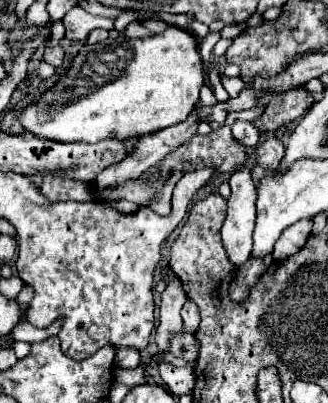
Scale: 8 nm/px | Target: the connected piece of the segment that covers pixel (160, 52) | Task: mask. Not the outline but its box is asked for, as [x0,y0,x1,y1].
[20,27,204,143]

